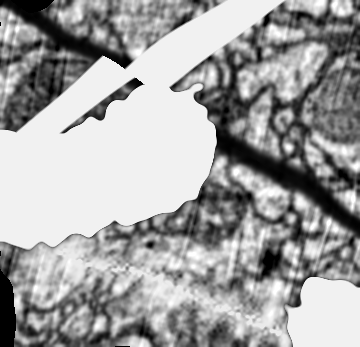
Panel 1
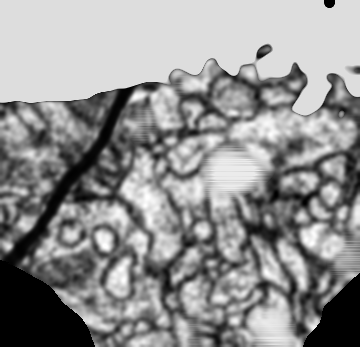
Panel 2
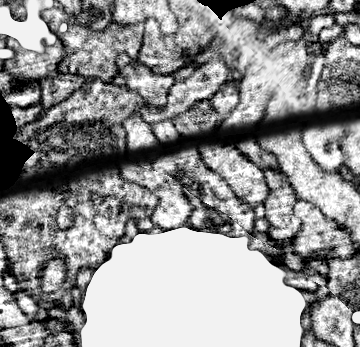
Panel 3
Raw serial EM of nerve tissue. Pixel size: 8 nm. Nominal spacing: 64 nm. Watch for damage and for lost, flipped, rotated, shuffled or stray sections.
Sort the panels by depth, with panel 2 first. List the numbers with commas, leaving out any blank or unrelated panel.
2, 3, 1

